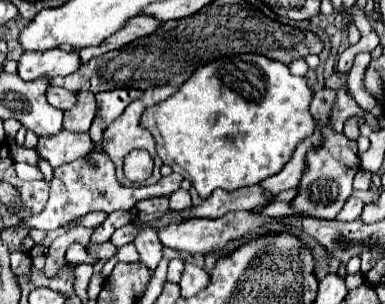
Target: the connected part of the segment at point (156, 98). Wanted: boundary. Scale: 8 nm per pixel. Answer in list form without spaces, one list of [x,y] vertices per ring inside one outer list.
[[[163,85],[159,87],[151,87],[151,89],[145,89],[145,93],[143,93],[143,97],[139,97],[139,99],[135,99],[123,113],[121,113],[121,117],[117,117],[107,129],[105,129],[105,133],[103,133],[103,143],[101,143],[101,147],[103,147],[103,151],[111,157],[111,161],[115,163],[115,167],[117,167],[117,179],[119,179],[119,183],[123,185],[123,187],[133,187],[135,186],[133,183],[129,183],[128,179],[125,179],[125,175],[123,172],[123,162],[124,157],[129,153],[129,151],[133,151],[133,149],[147,149],[149,153],[151,153],[151,157],[153,157],[153,161],[155,161],[155,169],[153,169],[153,175],[147,179],[147,183],[143,183],[144,185],[152,185],[155,184],[155,181],[159,181],[161,179],[161,173],[159,173],[159,169],[161,169],[161,165],[163,165],[163,161],[159,159],[159,155],[157,155],[157,151],[155,151],[155,139],[153,139],[153,135],[149,133],[149,129],[145,129],[145,127],[141,127],[141,117],[143,117],[143,113],[149,109],[149,107],[153,107],[153,105],[157,105],[157,103],[161,103],[161,101],[165,101],[169,95],[173,95],[177,91],[177,87],[171,85]]]

